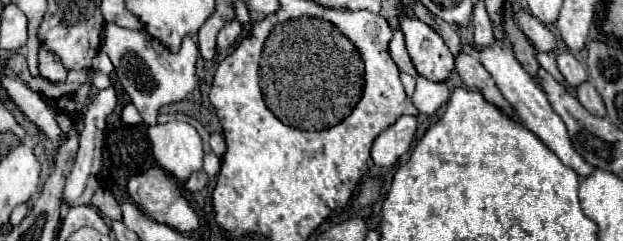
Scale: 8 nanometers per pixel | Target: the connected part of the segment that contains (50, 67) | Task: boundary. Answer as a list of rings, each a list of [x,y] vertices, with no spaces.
[[[40,45],[38,69],[40,69],[42,77],[46,77],[50,81],[60,81],[60,83],[66,79],[66,73],[68,73],[68,69],[64,69],[60,59],[46,45]]]

